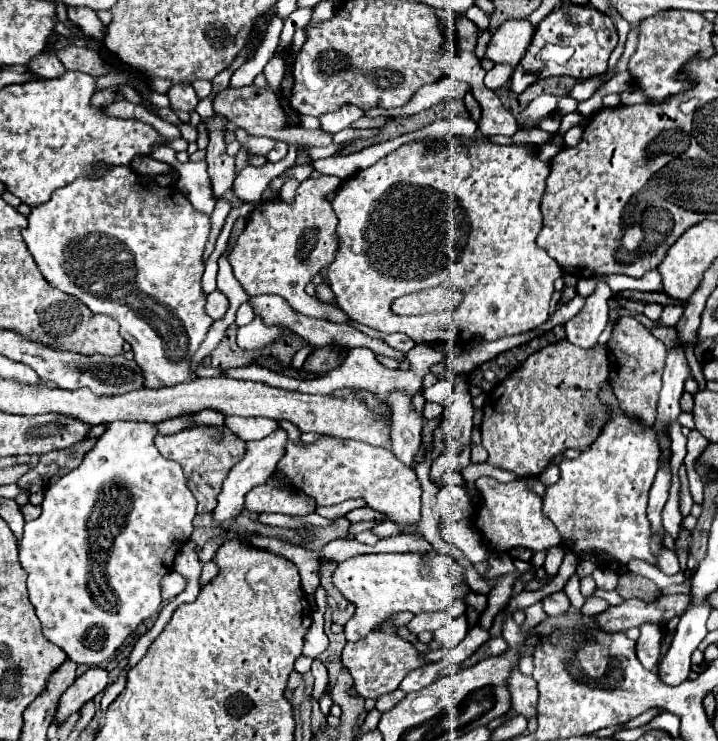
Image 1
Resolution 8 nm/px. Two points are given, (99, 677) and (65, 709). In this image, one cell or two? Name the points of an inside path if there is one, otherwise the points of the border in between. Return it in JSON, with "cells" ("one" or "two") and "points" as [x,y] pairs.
{"cells":"one","points":[[82,689]]}

